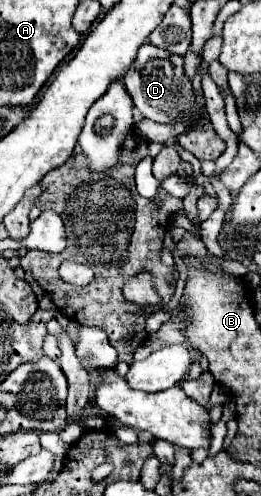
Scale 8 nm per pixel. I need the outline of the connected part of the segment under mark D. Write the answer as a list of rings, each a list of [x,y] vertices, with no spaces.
[[[149,42],[139,48],[133,66],[129,66],[129,70],[125,70],[123,74],[123,82],[133,98],[137,112],[143,118],[155,122],[171,124],[183,114],[183,110],[191,108],[195,102],[191,80],[183,72],[183,58],[177,54],[169,54],[167,50],[161,50]]]

